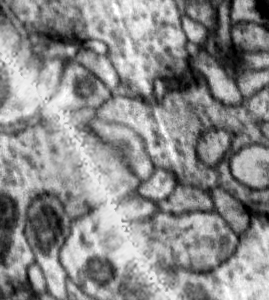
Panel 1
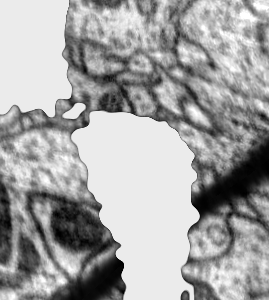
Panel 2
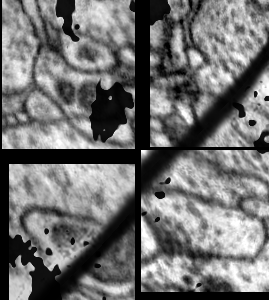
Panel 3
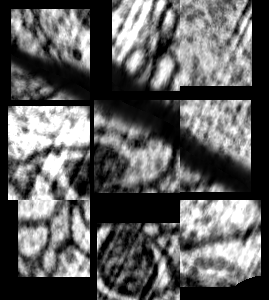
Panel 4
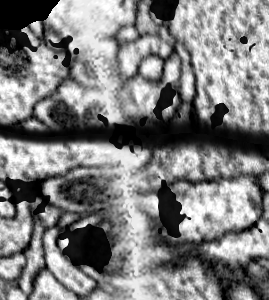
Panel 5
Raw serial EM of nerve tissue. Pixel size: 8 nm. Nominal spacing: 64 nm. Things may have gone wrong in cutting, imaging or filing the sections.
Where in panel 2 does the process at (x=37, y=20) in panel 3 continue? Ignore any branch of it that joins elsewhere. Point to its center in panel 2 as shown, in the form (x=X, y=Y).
(x=100, y=102)

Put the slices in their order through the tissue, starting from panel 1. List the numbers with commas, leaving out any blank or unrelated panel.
1, 2, 3, 4, 5

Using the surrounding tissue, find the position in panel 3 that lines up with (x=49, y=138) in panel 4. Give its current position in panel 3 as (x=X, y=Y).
(x=42, y=199)

